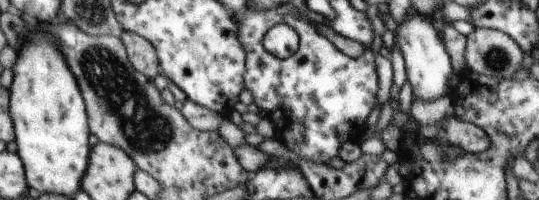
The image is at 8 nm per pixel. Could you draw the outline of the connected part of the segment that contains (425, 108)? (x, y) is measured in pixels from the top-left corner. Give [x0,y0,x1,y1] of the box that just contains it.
[411,94,456,126]

